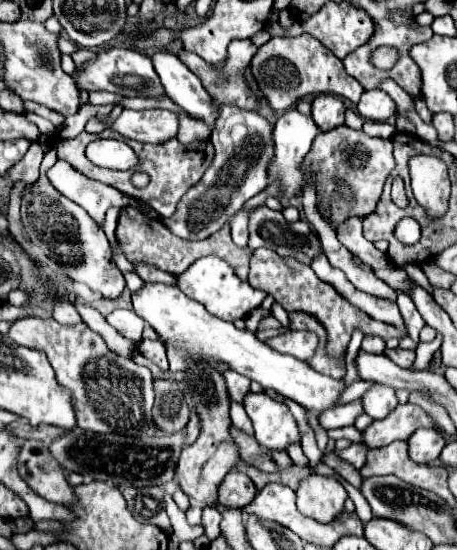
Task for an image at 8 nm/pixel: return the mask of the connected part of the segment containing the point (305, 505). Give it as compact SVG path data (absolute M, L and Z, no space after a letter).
M310 473L300 481L296 489L296 505L300 513L316 519L318 523L330 523L344 511L348 493L336 477L324 477Z

